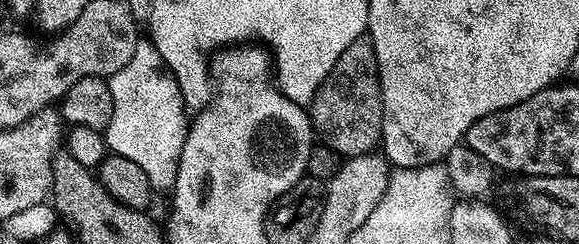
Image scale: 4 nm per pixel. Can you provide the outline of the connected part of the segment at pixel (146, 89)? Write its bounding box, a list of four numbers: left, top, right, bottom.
[104,40,190,191]

